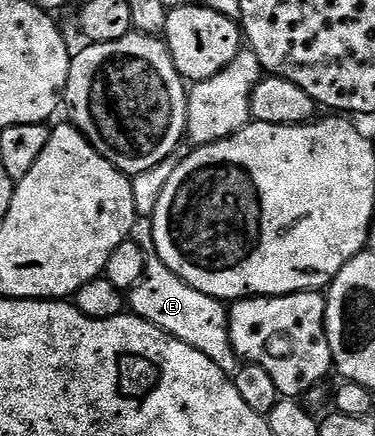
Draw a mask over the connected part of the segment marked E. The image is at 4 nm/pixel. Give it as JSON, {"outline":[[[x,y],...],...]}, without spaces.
{"outline":[[[136,218],[130,238],[137,245],[141,245],[147,255],[145,273],[129,292],[130,314],[157,325],[157,329],[185,341],[185,345],[193,345],[197,353],[205,353],[205,357],[209,357],[209,361],[213,361],[213,365],[217,365],[222,371],[238,371],[241,360],[233,349],[228,308],[220,300],[201,293],[201,289],[193,289],[193,285],[177,277],[177,273],[173,273],[173,269],[169,269],[169,265],[161,261],[161,257],[155,254],[150,218]]]}

